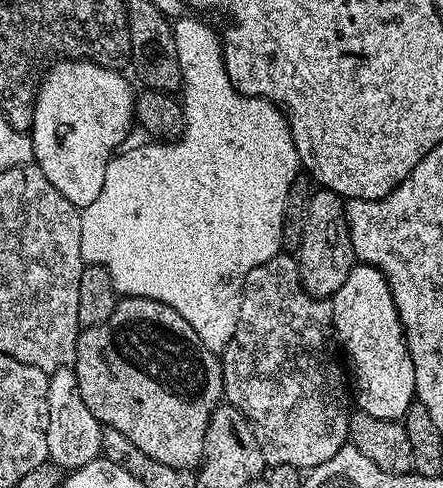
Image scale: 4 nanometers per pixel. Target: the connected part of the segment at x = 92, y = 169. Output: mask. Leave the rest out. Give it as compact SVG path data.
M64 57L45 75L43 72L38 83L34 125L30 132L35 166L46 173L46 181L50 181L66 201L81 209L88 207L90 201L95 201L98 193L102 193L106 165L125 146L124 138L134 127L134 90L120 74L119 70L92 63L89 59Z

